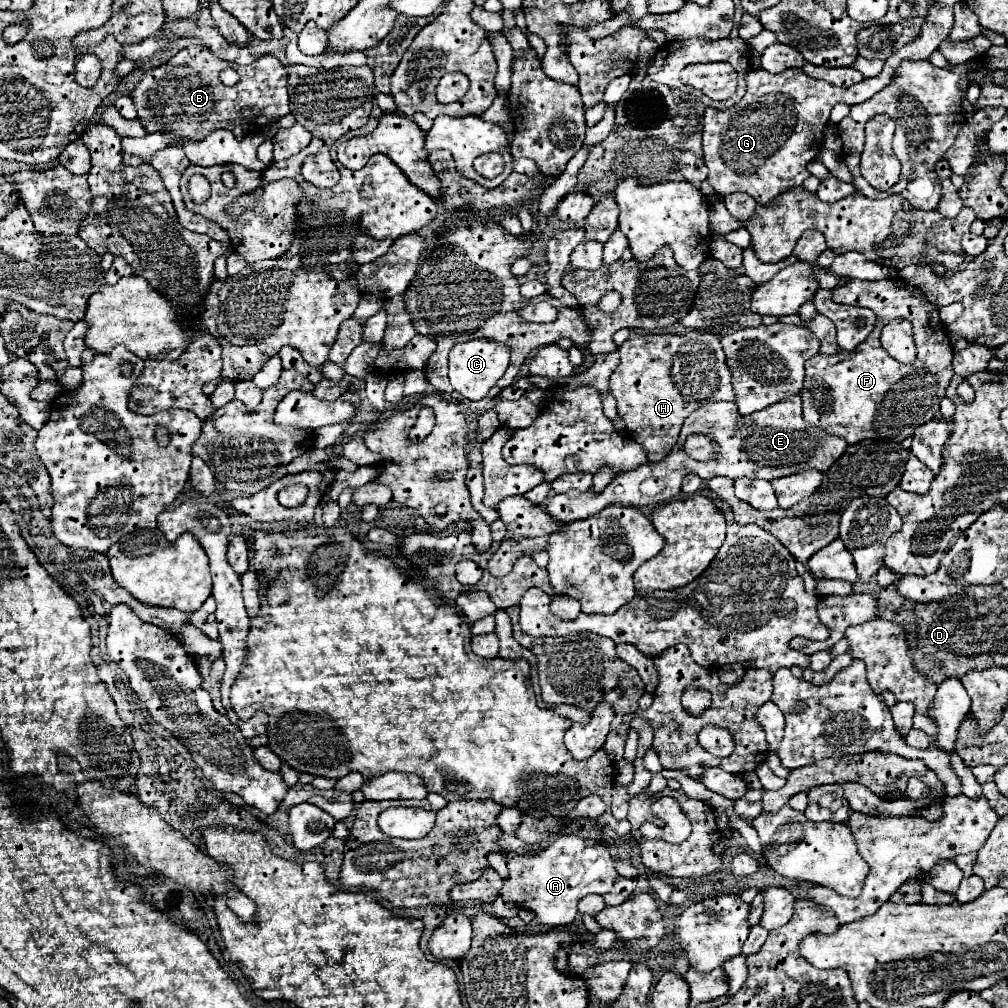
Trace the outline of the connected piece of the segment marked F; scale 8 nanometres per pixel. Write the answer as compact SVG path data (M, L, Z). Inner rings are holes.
M852 280L850 284L836 288L832 292L832 300L838 304L870 308L876 314L876 326L866 342L854 350L852 358L828 364L826 354L816 354L814 360L806 362L804 390L800 394L804 420L830 434L846 438L848 444L866 439L900 443L912 436L920 424L938 414L940 400L954 376L954 350L938 316L938 306L930 304L914 284L906 284L902 280ZM900 316L908 316L912 322L917 355L916 362L910 366L892 360L880 346L880 330ZM904 378L908 378L908 382L900 382Z

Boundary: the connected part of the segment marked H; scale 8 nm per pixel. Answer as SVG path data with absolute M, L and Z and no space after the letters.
M692 330L682 336L632 332L628 340L618 348L618 352L620 364L610 378L610 392L618 402L618 414L626 422L626 430L634 440L638 440L646 448L650 462L664 460L664 456L676 446L684 420L704 402L734 400L732 372L726 366L726 356L716 334L702 330Z

